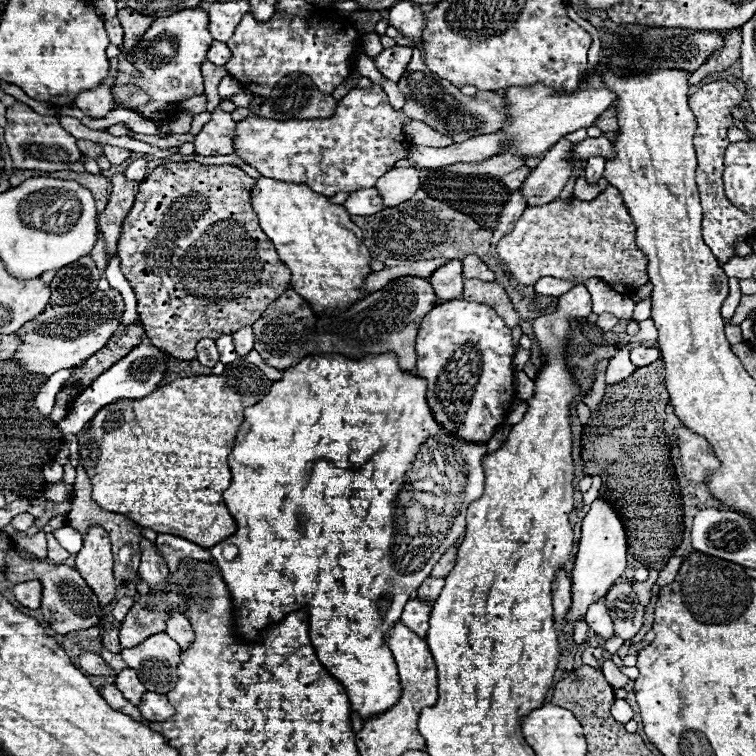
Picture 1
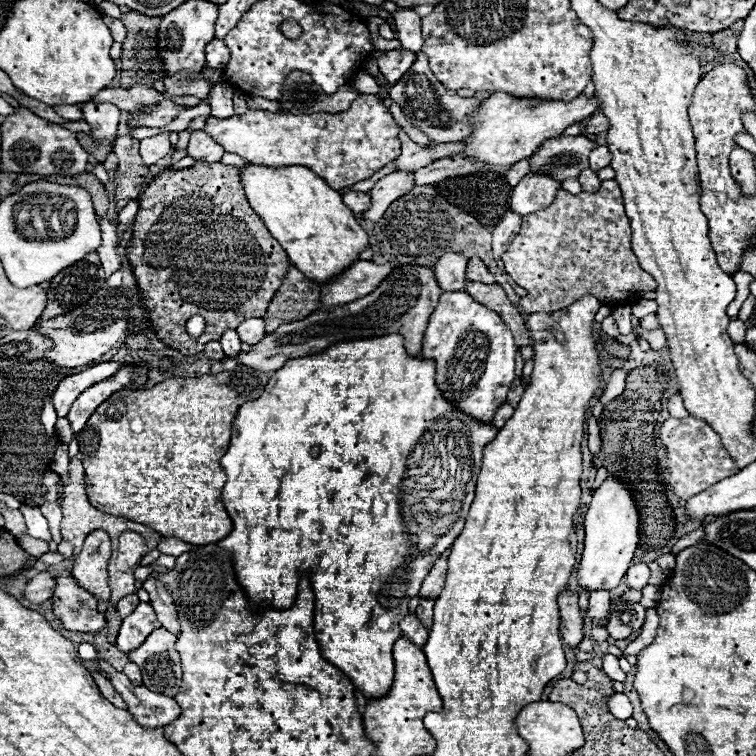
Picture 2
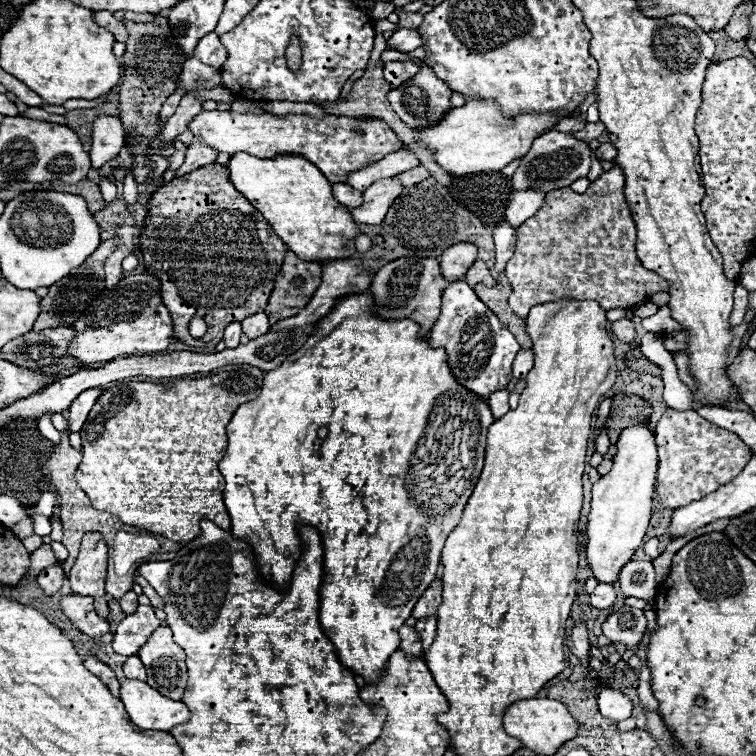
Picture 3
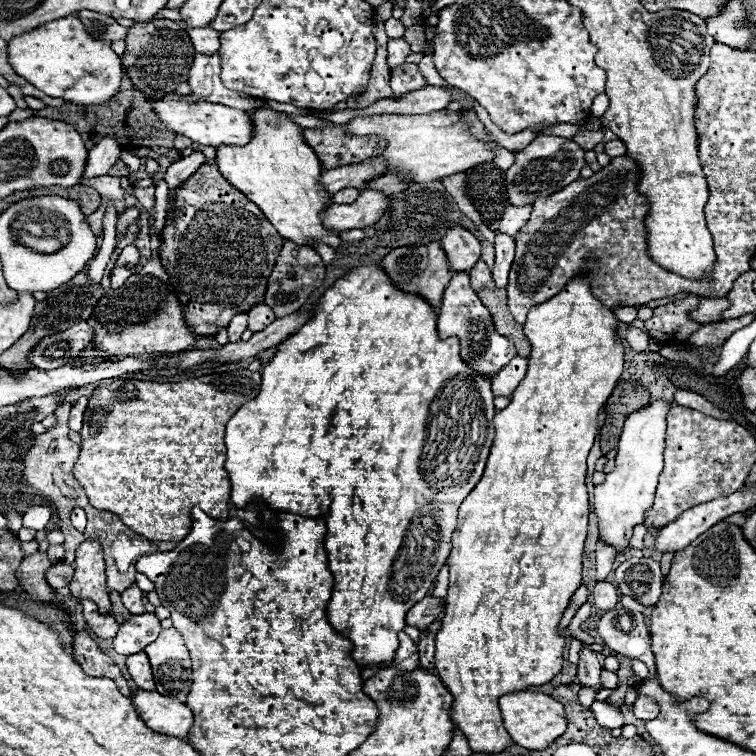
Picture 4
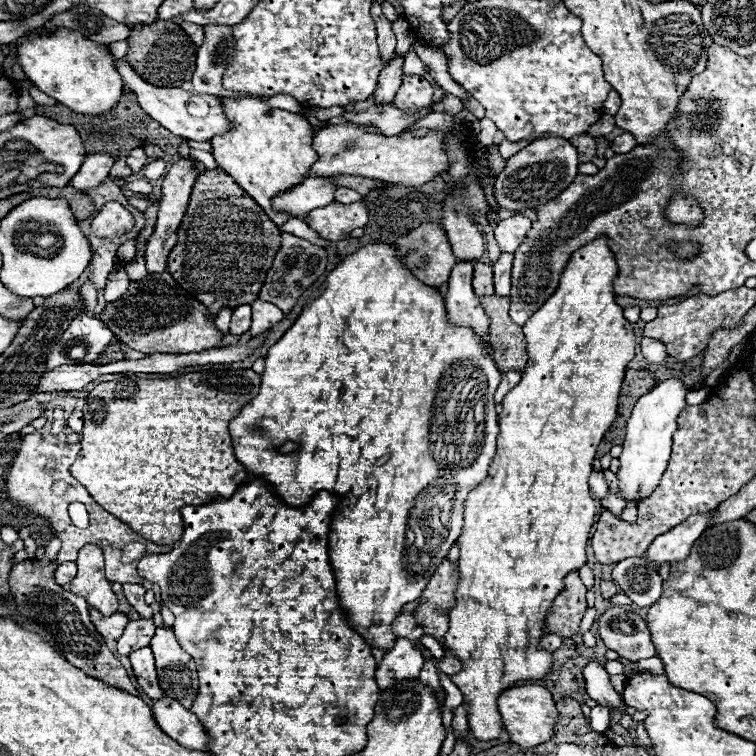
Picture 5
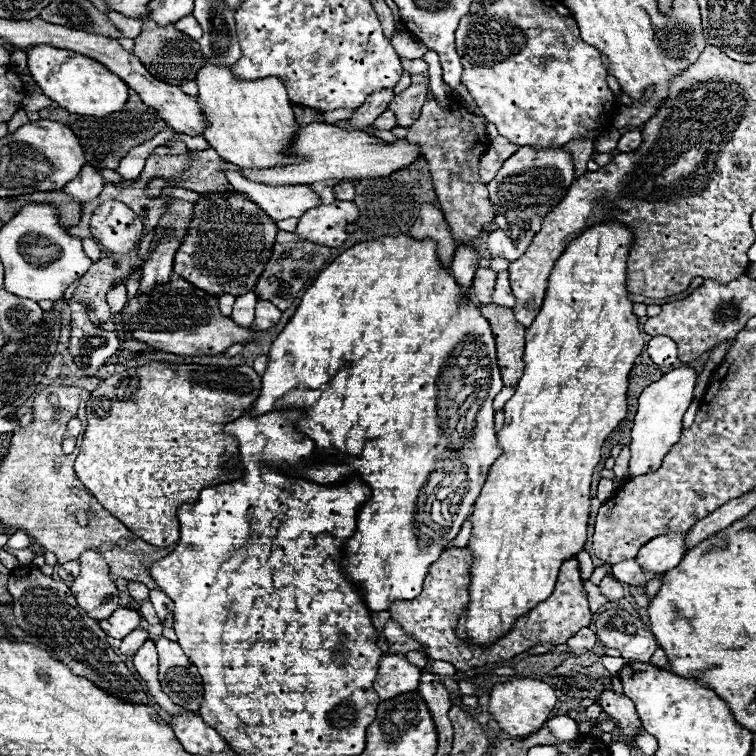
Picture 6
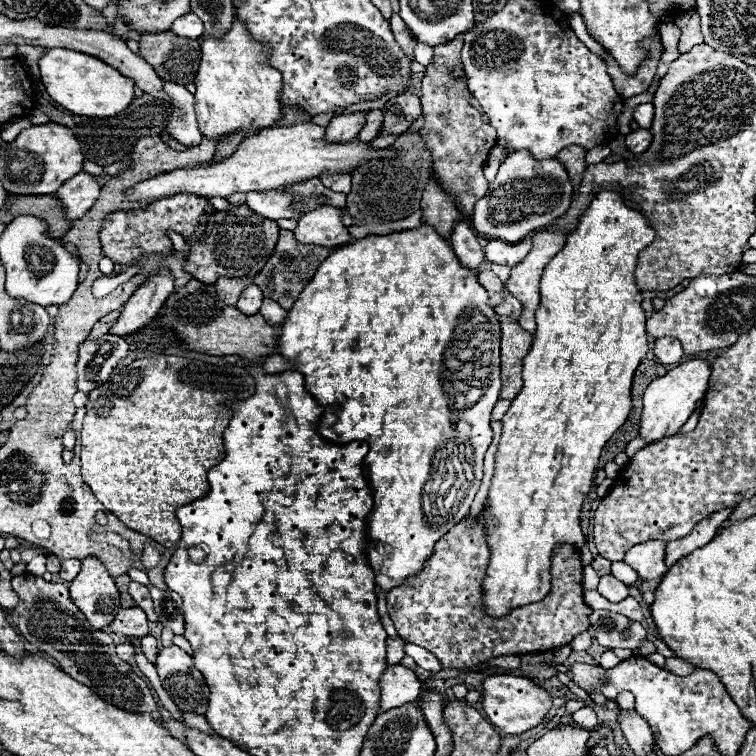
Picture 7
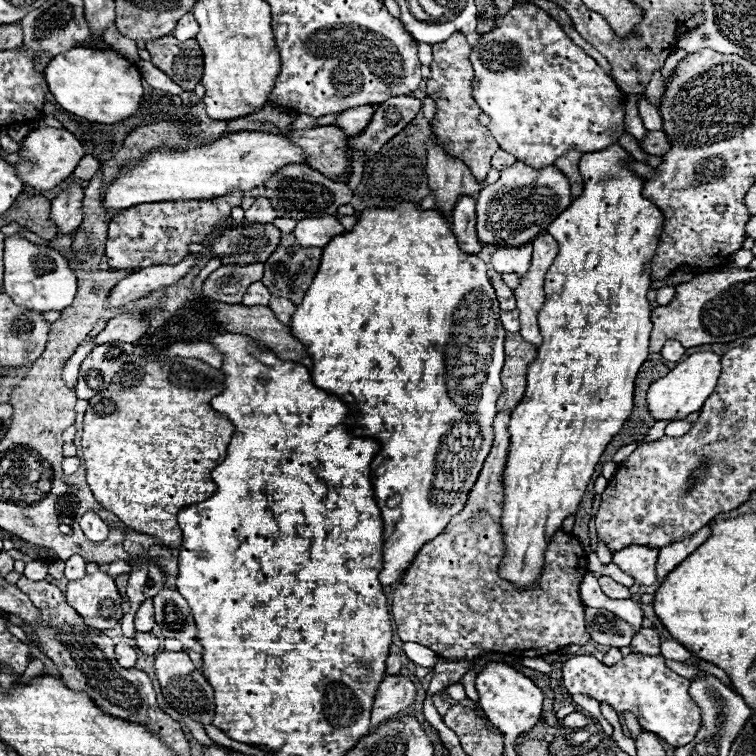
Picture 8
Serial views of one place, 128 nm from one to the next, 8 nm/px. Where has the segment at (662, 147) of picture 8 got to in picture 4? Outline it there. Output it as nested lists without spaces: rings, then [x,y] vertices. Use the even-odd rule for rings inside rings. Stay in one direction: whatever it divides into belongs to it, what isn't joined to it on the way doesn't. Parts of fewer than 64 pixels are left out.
[[[612,140],[606,144],[606,150],[604,150],[610,158],[616,158],[616,156],[624,156],[626,154],[626,144],[622,140]]]

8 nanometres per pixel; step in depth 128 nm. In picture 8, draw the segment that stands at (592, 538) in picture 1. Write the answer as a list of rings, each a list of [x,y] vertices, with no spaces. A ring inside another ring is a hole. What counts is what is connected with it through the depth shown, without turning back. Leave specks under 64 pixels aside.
[[[696,352],[672,368],[664,378],[652,382],[648,390],[648,410],[652,412],[654,420],[674,420],[684,418],[692,412],[698,412],[700,406],[708,400],[714,392],[718,378],[720,378],[720,354],[716,352]]]

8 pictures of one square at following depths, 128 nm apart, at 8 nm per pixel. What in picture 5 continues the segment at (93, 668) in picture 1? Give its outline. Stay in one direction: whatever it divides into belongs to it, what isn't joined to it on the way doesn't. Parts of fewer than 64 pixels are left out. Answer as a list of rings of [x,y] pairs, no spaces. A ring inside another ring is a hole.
[[[160,698],[154,702],[152,706],[154,718],[160,724],[160,728],[174,738],[178,744],[182,744],[188,750],[202,750],[208,752],[208,732],[204,730],[202,722],[196,718],[196,714],[192,714],[190,710],[186,710],[184,706],[180,706],[180,702],[172,700],[172,698]]]

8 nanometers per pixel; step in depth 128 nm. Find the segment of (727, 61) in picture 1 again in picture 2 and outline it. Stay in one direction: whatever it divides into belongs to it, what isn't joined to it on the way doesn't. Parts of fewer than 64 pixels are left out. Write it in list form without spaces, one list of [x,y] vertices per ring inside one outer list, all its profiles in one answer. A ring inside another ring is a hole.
[[[738,20],[730,28],[712,34],[712,46],[716,48],[716,52],[722,52],[722,54],[736,52],[736,42],[742,32],[742,26],[744,26],[744,20]]]

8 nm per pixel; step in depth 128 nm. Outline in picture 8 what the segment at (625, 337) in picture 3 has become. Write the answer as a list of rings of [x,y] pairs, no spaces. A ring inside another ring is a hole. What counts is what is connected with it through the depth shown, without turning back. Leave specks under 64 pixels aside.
[[[668,340],[668,342],[664,344],[664,348],[662,348],[662,356],[664,356],[666,360],[670,360],[670,362],[678,362],[678,360],[682,358],[682,354],[684,354],[684,348],[682,348],[682,344],[676,342],[676,340]]]

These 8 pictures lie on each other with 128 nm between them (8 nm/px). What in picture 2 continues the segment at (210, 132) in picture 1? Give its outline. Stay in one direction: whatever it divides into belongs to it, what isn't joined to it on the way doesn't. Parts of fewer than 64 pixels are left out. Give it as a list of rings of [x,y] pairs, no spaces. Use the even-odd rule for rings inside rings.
[[[226,82],[216,84],[210,90],[210,96],[208,96],[208,102],[212,106],[212,116],[216,116],[216,118],[228,118],[228,114],[234,114],[232,96],[234,96],[234,88],[232,86],[228,86]],[[194,130],[190,144],[188,144],[188,156],[192,156],[196,162],[218,162],[224,154],[224,148],[214,142],[212,138],[208,138],[208,134],[204,134],[204,130]]]

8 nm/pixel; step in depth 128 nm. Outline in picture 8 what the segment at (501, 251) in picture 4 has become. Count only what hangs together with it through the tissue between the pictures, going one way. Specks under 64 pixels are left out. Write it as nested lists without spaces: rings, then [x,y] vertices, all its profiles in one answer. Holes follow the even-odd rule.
[[[512,310],[512,312],[502,312],[500,314],[500,320],[506,328],[506,332],[512,332],[516,334],[520,330],[520,322],[518,322],[518,310]]]

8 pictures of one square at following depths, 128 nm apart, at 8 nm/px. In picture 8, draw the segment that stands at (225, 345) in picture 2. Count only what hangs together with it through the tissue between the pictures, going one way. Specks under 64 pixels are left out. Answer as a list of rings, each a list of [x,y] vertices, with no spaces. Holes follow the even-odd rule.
[[[254,282],[252,286],[248,286],[242,304],[244,306],[264,306],[270,300],[270,292],[262,282]]]

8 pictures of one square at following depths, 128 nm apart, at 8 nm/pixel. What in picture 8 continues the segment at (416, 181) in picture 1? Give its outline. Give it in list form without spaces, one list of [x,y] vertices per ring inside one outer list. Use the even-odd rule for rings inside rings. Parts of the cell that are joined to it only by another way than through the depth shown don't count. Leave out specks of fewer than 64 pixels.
[[[334,216],[306,218],[294,228],[294,236],[302,248],[324,248],[336,234],[342,232],[344,228]]]

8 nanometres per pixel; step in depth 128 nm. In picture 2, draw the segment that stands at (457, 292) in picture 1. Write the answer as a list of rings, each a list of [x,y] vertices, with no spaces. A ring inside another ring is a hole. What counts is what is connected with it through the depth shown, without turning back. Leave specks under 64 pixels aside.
[[[448,252],[434,264],[436,280],[442,290],[462,290],[466,284],[468,258],[460,252]]]

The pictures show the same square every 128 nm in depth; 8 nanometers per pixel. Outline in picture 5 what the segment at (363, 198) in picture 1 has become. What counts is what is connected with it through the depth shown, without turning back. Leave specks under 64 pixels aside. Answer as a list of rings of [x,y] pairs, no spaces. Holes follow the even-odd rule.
[[[338,188],[336,190],[336,198],[334,200],[338,200],[338,202],[358,202],[358,200],[362,200],[362,196],[358,194],[358,192],[354,192],[354,190],[350,190],[350,188]]]

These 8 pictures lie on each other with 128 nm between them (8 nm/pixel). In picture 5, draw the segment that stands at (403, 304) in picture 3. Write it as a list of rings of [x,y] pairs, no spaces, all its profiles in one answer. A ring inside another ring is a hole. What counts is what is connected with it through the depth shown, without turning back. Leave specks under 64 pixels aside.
[[[434,222],[420,224],[408,236],[402,236],[396,248],[402,254],[402,262],[414,270],[416,278],[430,286],[442,286],[456,264],[444,228]],[[424,258],[428,258],[426,264],[422,262]]]

